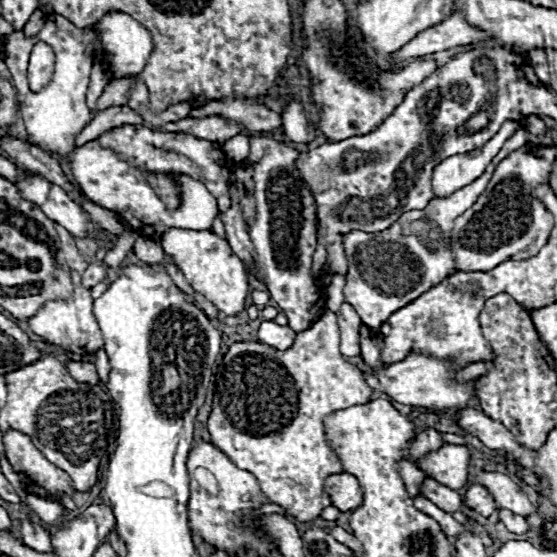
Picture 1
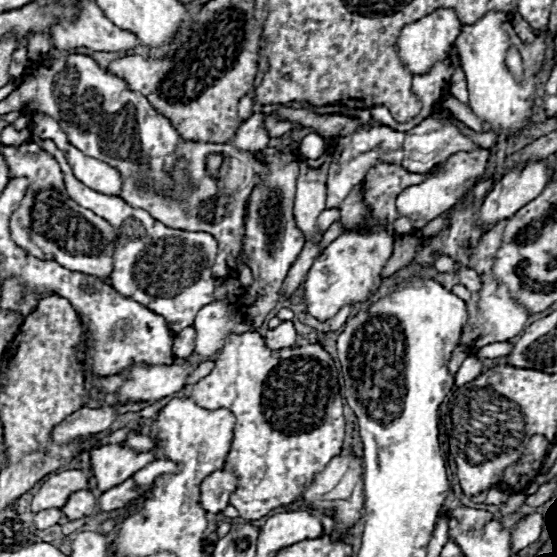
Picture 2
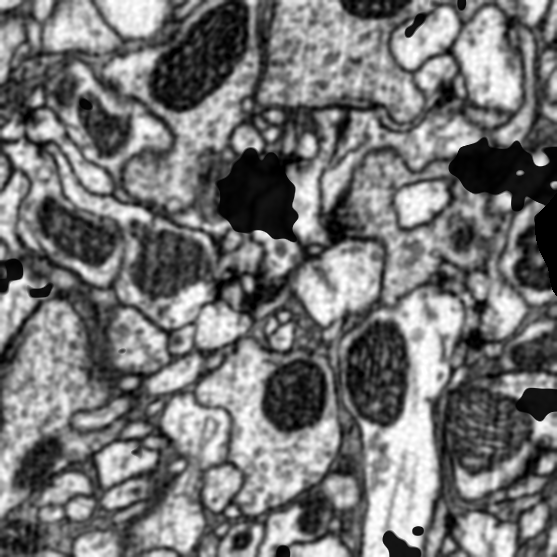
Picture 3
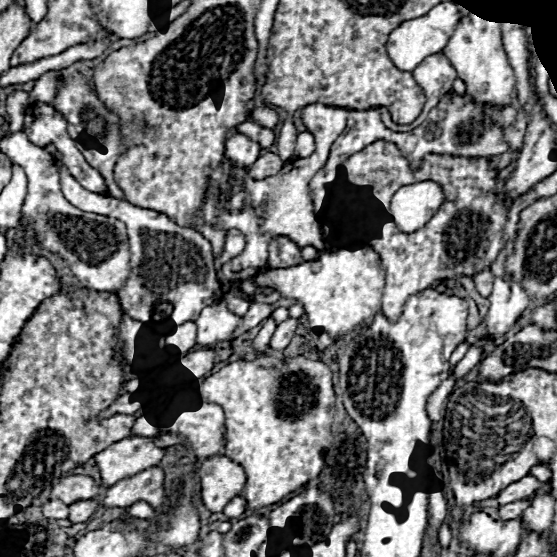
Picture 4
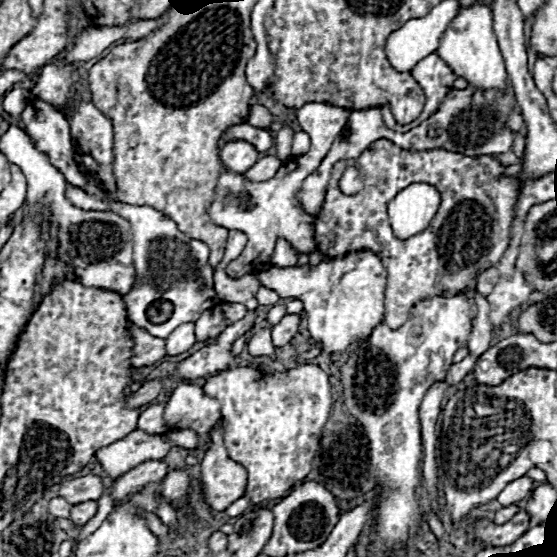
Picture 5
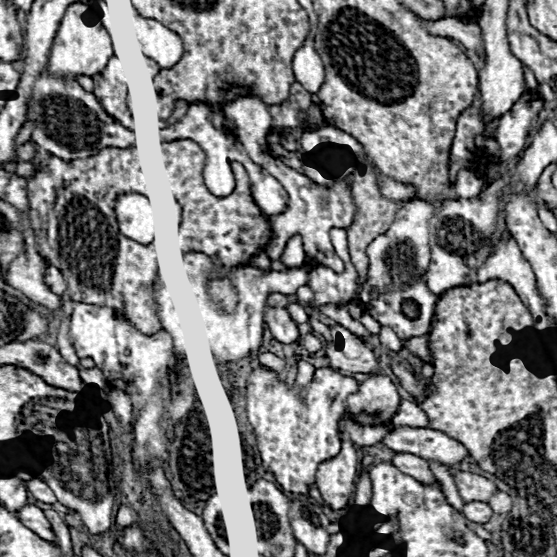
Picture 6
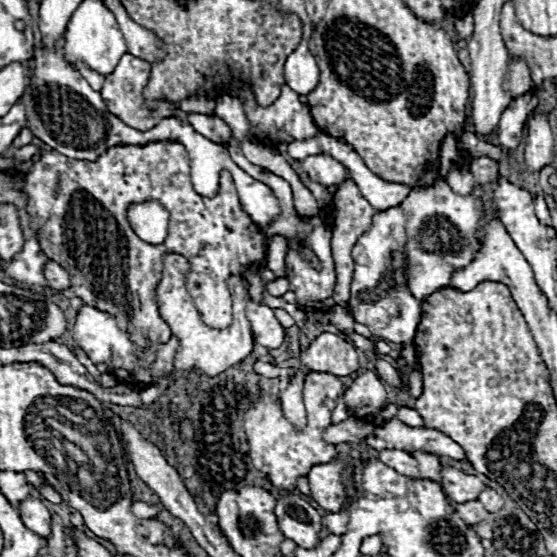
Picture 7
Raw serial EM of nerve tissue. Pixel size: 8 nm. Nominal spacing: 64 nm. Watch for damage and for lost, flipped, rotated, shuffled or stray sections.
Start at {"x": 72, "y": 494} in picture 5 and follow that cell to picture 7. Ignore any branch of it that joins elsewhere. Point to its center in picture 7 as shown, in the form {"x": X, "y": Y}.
{"x": 459, "y": 488}

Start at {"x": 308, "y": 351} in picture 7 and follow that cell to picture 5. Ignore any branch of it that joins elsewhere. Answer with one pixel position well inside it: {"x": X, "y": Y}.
{"x": 217, "y": 357}

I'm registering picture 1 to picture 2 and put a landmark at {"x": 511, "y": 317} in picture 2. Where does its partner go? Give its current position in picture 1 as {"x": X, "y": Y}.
{"x": 45, "y": 317}

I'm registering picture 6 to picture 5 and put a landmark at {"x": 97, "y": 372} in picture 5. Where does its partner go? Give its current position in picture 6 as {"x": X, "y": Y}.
{"x": 467, "y": 370}

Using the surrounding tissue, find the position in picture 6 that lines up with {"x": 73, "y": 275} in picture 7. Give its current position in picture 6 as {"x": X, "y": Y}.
{"x": 64, "y": 277}

